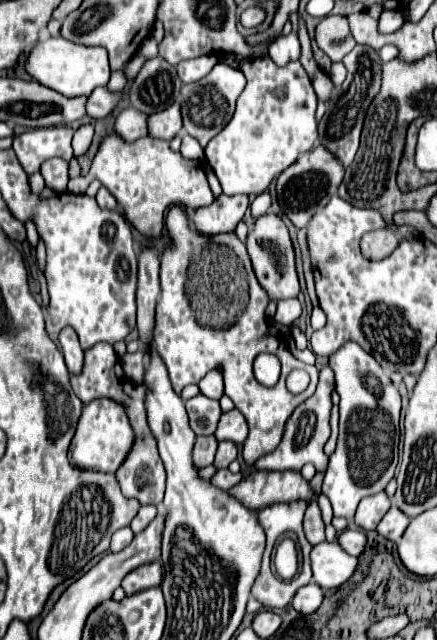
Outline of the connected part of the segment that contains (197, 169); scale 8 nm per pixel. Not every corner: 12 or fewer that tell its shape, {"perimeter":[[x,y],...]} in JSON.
{"perimeter":[[105,136],[85,194],[99,180],[149,238],[171,206],[215,200],[202,161],[169,142]]}

